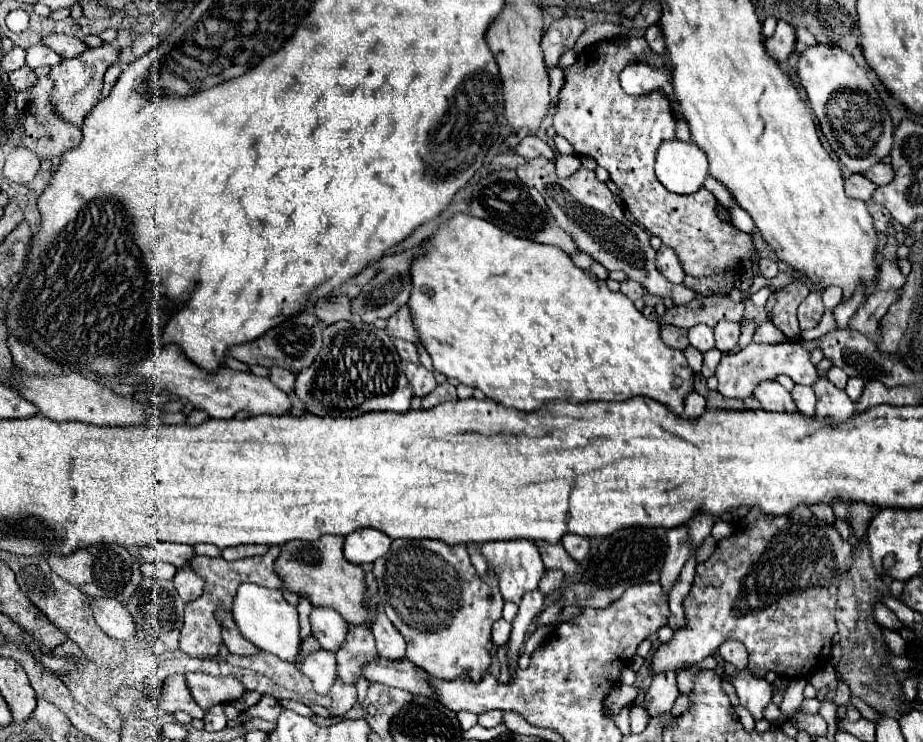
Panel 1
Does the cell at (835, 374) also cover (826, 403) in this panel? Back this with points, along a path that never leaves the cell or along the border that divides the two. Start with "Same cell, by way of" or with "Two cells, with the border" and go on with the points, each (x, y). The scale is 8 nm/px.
Two cells, with the border (825, 374), (826, 377), (837, 388), (845, 389)

